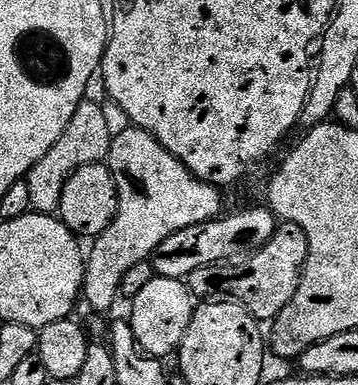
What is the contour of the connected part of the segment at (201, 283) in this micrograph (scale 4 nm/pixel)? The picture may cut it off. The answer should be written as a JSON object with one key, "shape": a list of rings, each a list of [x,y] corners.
{"shape":[[[281,223],[276,226],[272,239],[248,259],[240,263],[200,267],[187,278],[187,284],[194,298],[232,299],[237,304],[244,305],[257,322],[269,323],[279,315],[279,311],[283,311],[283,307],[287,307],[287,303],[291,303],[303,280],[303,270],[308,260],[309,240],[303,227]]]}

